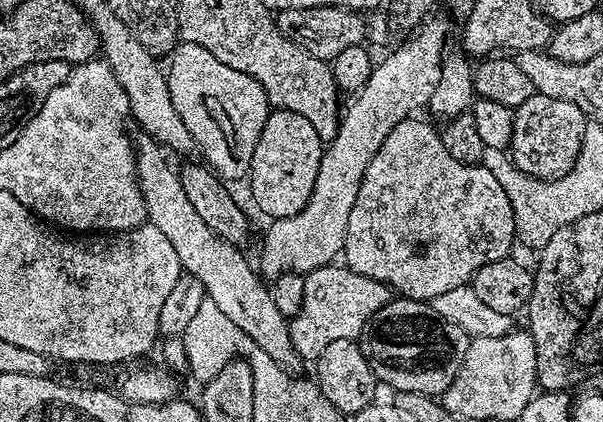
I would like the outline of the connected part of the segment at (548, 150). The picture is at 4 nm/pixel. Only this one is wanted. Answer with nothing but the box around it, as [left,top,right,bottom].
[509,93,587,181]

